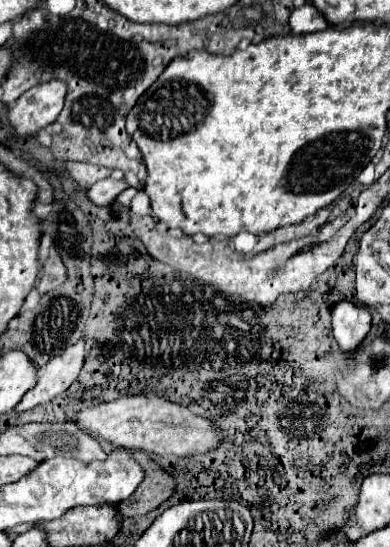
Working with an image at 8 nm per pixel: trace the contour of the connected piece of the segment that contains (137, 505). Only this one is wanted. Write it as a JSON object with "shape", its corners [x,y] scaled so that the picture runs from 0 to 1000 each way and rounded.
{"shape":[[[346,824],[341,835],[367,854],[372,872],[367,872],[356,894],[346,894],[346,901],[326,916],[310,916],[300,923],[305,945],[351,945],[351,941],[372,941],[392,931],[403,931],[418,916],[433,912],[433,905],[449,890],[438,868],[423,865],[377,828]]]}

